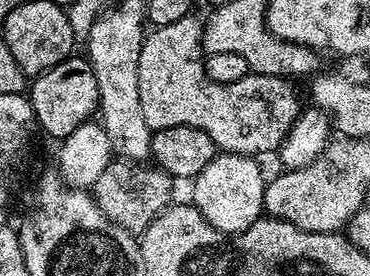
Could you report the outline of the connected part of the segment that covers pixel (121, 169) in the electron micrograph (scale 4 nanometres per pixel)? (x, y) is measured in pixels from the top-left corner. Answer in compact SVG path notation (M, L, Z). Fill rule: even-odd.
M115 158L97 178L93 187L93 199L105 214L105 218L109 218L126 232L141 234L154 222L155 217L160 216L163 209L172 203L171 184L173 185L172 177L159 168L143 162L128 162Z

